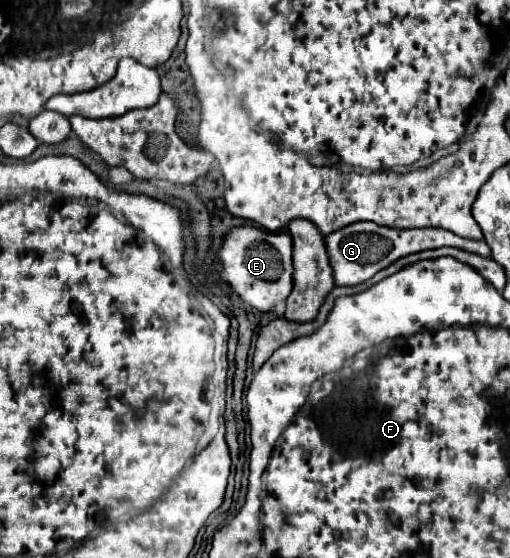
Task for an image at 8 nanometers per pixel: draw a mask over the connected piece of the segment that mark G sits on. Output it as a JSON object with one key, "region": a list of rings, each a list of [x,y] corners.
{"region":[[[358,221],[354,225],[346,225],[328,237],[324,237],[326,249],[330,255],[330,265],[334,269],[334,281],[336,285],[358,285],[368,281],[372,275],[376,275],[380,269],[392,265],[400,257],[420,253],[426,249],[438,249],[438,247],[458,247],[462,251],[470,251],[476,255],[486,255],[490,257],[490,247],[488,243],[474,241],[474,239],[464,239],[458,237],[452,231],[438,229],[438,227],[426,227],[426,229],[392,229],[392,227],[382,227],[372,221]]]}

